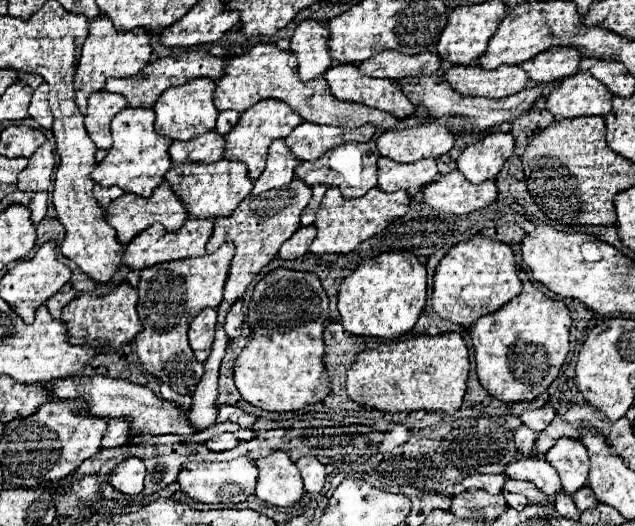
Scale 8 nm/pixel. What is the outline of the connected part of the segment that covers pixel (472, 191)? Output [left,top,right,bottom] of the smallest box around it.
[423,170,497,214]

